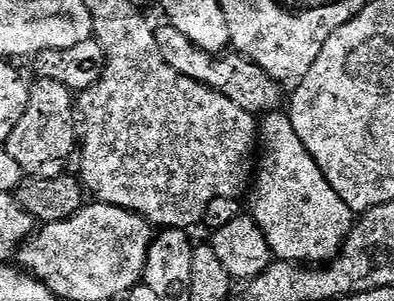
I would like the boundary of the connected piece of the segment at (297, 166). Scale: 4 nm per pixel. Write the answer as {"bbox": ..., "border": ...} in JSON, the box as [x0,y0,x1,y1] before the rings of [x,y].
{"bbox":[249,110,355,264],"border":[[[276,110],[264,115],[258,123],[259,161],[255,166],[255,177],[251,182],[249,210],[251,218],[262,229],[263,236],[273,249],[274,259],[302,264],[328,264],[341,252],[341,245],[352,232],[355,211],[331,188],[325,173],[315,164],[311,152],[299,140],[291,125],[288,113]]]}

